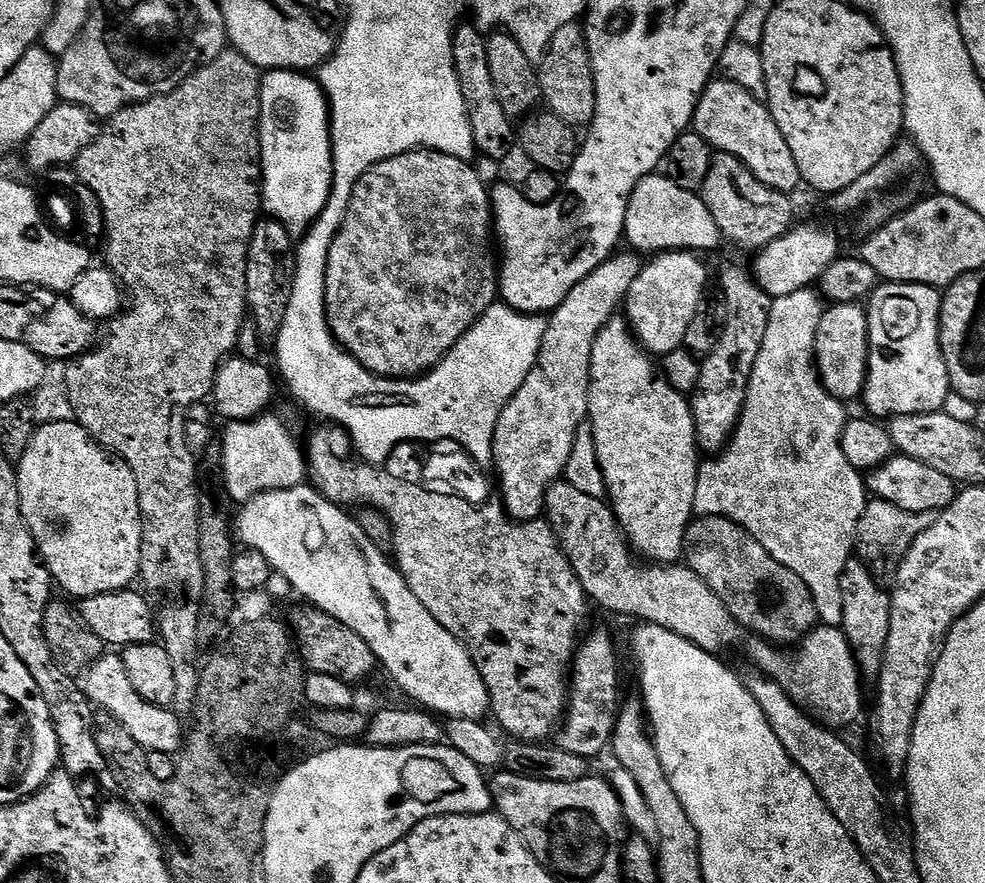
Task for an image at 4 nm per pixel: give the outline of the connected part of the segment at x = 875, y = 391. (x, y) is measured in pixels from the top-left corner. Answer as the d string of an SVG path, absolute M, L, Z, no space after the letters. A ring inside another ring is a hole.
M881 283L866 301L868 313L868 376L864 380L862 404L868 407L872 418L913 416L941 411L952 383L940 345L940 302L937 289L925 284Z

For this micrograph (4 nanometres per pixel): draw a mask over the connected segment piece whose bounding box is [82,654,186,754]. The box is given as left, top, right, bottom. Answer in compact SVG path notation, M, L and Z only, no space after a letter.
M105 654L82 673L82 687L89 700L101 713L112 716L119 724L124 725L128 731L128 738L138 742L144 751L166 752L176 754L180 748L180 743L185 743L186 728L180 725L181 717L177 715L171 707L159 708L156 704L146 702L138 690L130 683L130 678L126 674L123 655Z

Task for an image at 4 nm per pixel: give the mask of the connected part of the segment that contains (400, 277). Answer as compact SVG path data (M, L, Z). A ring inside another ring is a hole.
M431 150L403 152L366 170L366 174L362 174L362 178L354 186L344 221L330 246L330 258L326 262L324 314L328 319L328 329L332 332L336 343L373 376L385 376L391 380L411 380L432 371L442 362L444 355L459 342L462 334L466 334L466 330L470 330L470 326L476 323L477 318L490 305L497 303L500 277L498 256L494 251L492 202L489 189L487 187L484 189L483 178L471 168L472 166L467 160L459 160L441 152Z

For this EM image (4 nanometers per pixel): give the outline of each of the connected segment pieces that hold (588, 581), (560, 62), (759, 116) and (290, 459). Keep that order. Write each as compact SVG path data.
M557 482L548 488L543 515L595 607L597 604L620 616L637 616L637 621L662 626L713 654L723 653L727 644L739 642L740 623L692 568L680 562L663 566L649 566L644 562L632 565L634 556L630 545L604 500L590 498L590 494L574 490L567 482Z
M573 22L562 26L554 34L553 40L545 51L544 59L538 64L538 71L540 73L540 95L547 111L562 118L562 122L566 122L572 128L587 129L594 118L596 109L596 87L588 43L584 37L583 27L579 23Z
M713 78L708 81L706 90L700 95L698 106L692 115L691 127L716 152L725 152L738 158L766 186L779 192L795 193L796 187L801 187L798 162L794 162L794 154L790 154L790 146L786 146L786 138L782 138L782 130L778 130L778 122L774 122L771 110L763 99L752 96L751 92L742 86L725 78Z
M273 414L255 420L234 420L223 425L224 477L233 501L253 500L263 492L299 488L306 480L306 452L292 432Z

